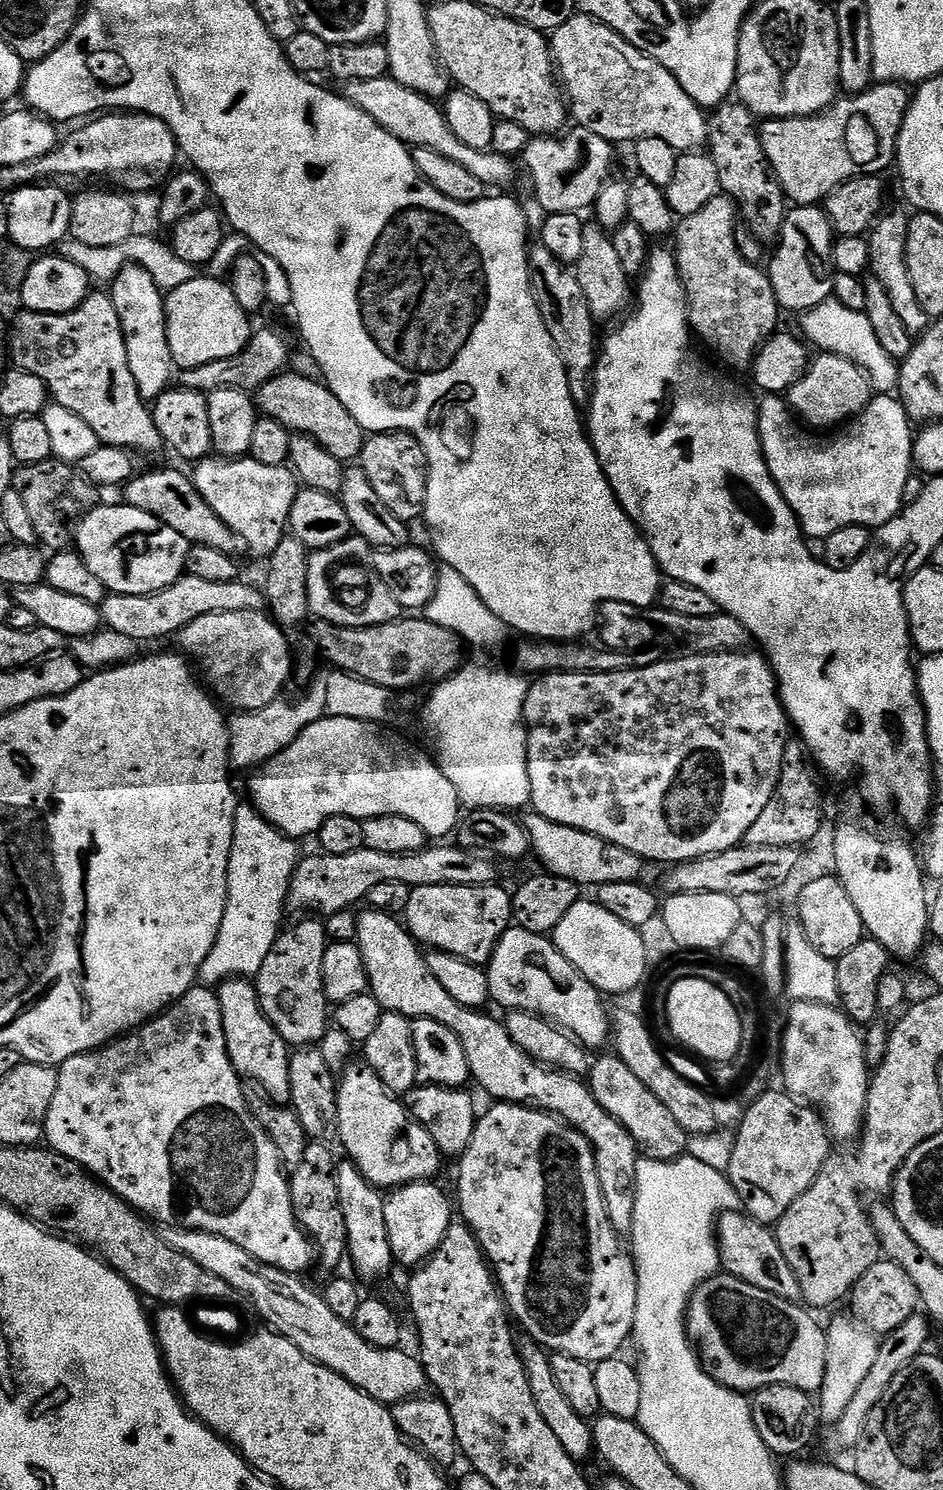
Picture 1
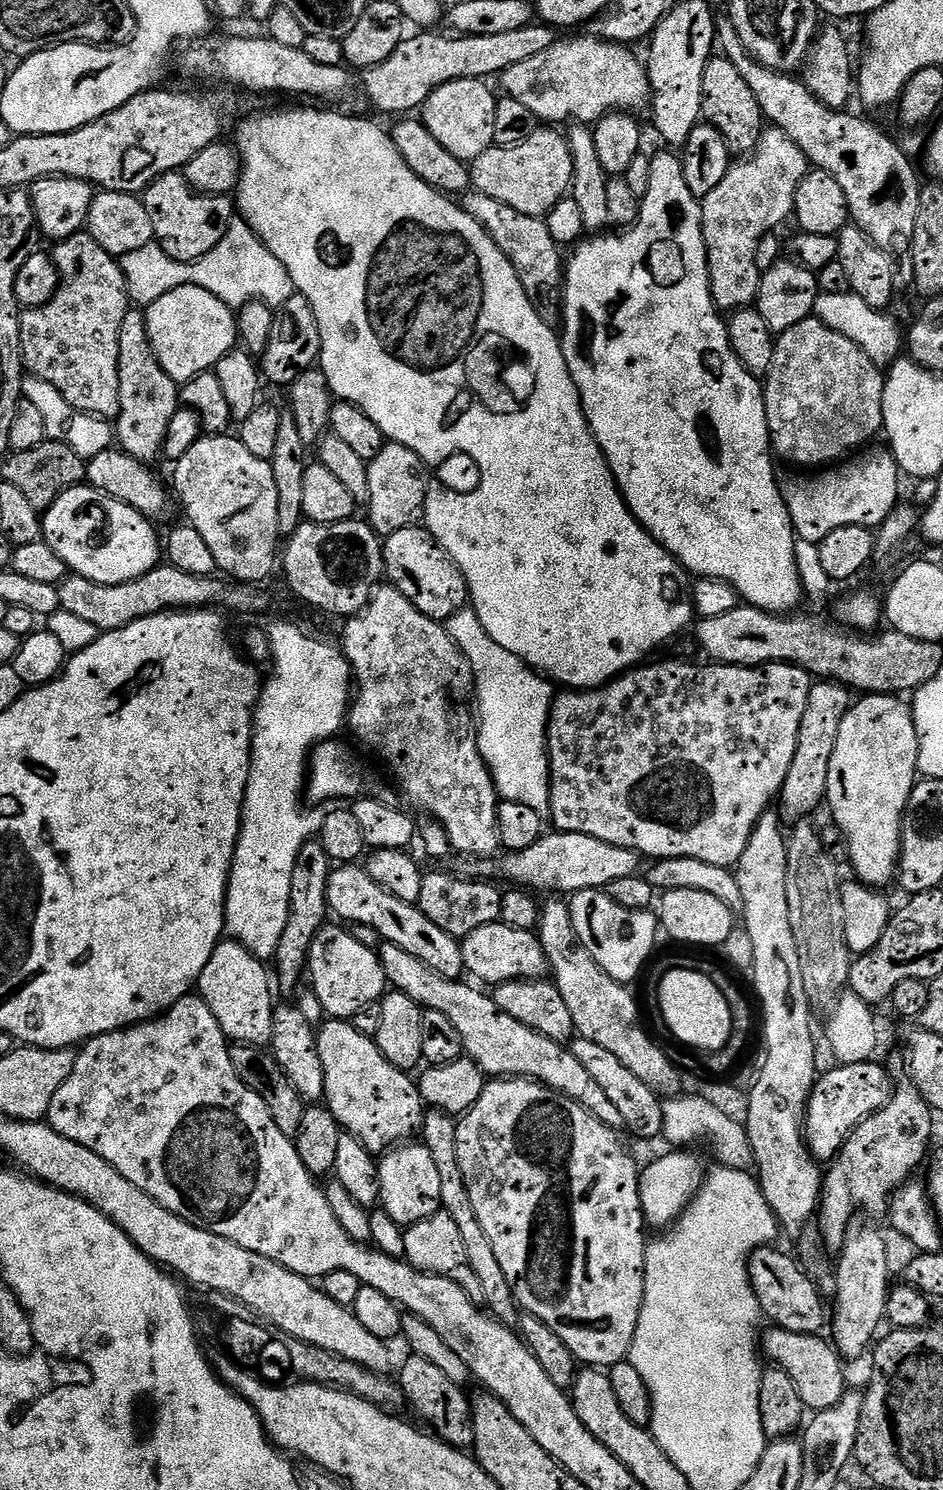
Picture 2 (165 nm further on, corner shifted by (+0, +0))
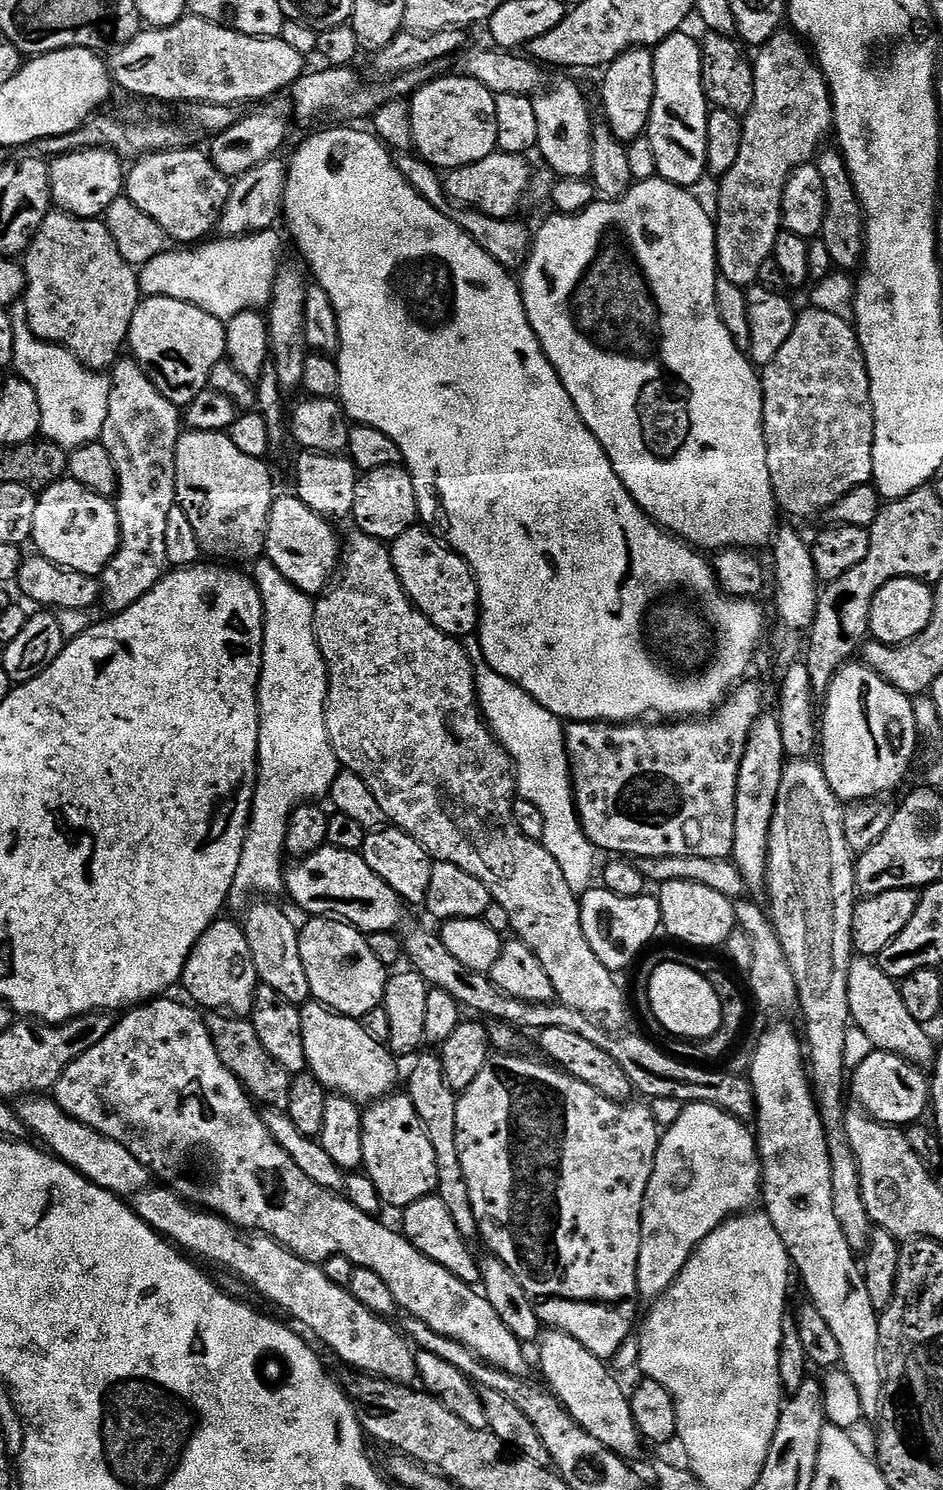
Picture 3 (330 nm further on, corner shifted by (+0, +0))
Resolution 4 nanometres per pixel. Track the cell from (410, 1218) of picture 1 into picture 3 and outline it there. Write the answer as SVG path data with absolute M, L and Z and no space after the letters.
M393 1094L367 1105L363 1113L362 1168L368 1171L373 1190L396 1210L403 1210L410 1206L410 1202L418 1202L418 1198L433 1195L438 1186L438 1161L434 1158L434 1146L430 1146L430 1138L426 1138L426 1126L422 1126L422 1118L418 1118L418 1110L414 1110L414 1102L410 1102L406 1094Z

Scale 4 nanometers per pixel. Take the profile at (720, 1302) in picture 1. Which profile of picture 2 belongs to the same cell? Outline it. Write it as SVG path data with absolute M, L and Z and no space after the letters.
M775 1326L769 1327L762 1336L762 1352L768 1356L775 1367L786 1370L790 1378L794 1378L794 1386L798 1386L798 1398L802 1398L805 1409L809 1413L815 1414L822 1410L830 1410L832 1406L838 1406L840 1399L844 1397L846 1385L844 1385L844 1368L842 1357L835 1347L823 1335L807 1336L806 1334L790 1334L790 1330L782 1330Z

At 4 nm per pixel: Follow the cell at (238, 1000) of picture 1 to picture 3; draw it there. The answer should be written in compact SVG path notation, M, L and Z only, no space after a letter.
M217 918L206 934L198 938L194 950L190 950L190 958L184 967L182 988L188 991L187 999L201 1009L248 1018L252 1015L258 987L254 958L250 954L243 927L237 921L235 924L232 920L224 919Z

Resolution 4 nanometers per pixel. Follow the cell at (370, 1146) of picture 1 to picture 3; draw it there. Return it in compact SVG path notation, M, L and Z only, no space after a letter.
M309 1002L300 1008L302 1014L302 1042L306 1042L307 1071L312 1073L329 1093L350 1098L356 1104L367 1106L397 1091L397 1057L382 1042L374 1042L370 1034L354 1016L343 1016L325 1008L323 1004Z

